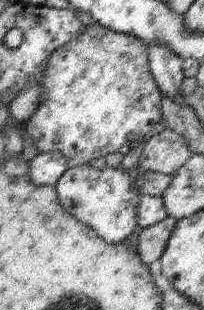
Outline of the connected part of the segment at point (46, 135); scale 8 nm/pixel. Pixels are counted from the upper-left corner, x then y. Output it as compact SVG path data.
M98 22L66 45L52 53L43 81L36 112L24 123L24 134L28 133L36 142L40 152L60 151L67 159L69 168L90 164L90 161L108 153L123 153L133 147L144 146L152 127L162 118L163 95L149 68L147 45L133 35L121 34Z

